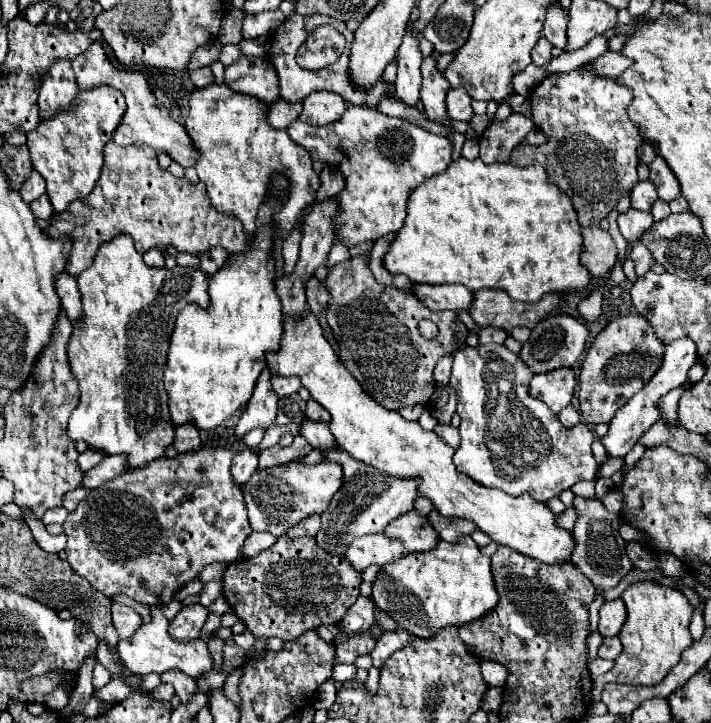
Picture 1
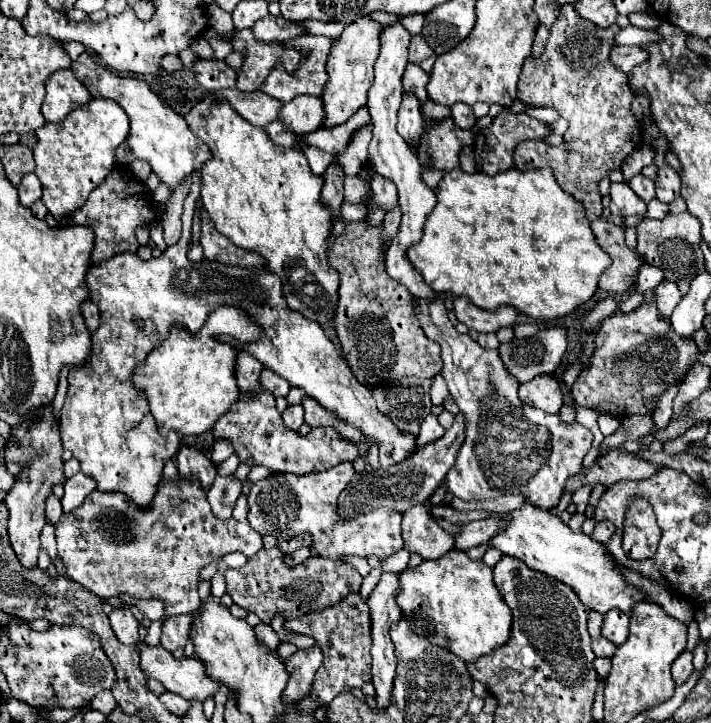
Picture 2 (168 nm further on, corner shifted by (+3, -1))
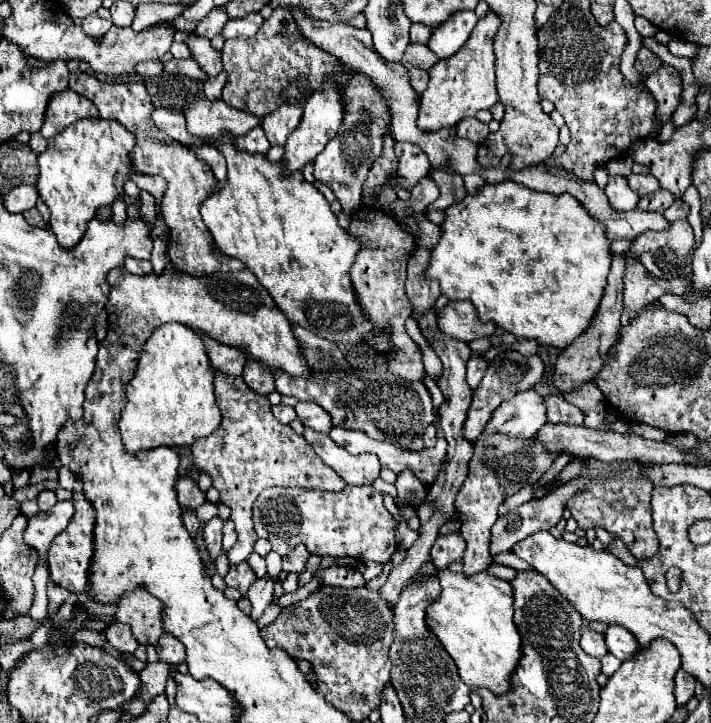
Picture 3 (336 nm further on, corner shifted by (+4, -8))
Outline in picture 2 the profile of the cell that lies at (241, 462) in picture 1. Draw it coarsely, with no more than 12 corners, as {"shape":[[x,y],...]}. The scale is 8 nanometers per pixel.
{"shape":[[217,476],[207,500],[213,516],[231,518],[241,482]]}

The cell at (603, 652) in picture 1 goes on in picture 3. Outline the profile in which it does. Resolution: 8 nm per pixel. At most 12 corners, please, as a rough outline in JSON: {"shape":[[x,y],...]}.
{"shape":[[582,627],[580,645],[590,657],[608,653],[604,635]]}

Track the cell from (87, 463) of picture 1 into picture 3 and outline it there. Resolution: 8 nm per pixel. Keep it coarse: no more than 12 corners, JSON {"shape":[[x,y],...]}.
{"shape":[[66,466],[58,469],[58,482],[72,491],[76,475]]}

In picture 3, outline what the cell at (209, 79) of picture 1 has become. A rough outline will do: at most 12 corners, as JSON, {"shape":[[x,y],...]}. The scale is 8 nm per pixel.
{"shape":[[170,59],[168,73],[206,81],[208,75],[194,59]]}

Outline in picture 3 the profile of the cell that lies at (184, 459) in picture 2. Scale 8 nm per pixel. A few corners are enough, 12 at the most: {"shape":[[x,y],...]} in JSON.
{"shape":[[188,475],[176,481],[178,503],[198,509],[206,493]]}

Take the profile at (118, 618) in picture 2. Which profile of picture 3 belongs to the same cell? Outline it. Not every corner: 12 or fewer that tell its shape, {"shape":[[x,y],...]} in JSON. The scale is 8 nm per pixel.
{"shape":[[120,621],[106,629],[106,639],[122,653],[138,647],[132,629]]}

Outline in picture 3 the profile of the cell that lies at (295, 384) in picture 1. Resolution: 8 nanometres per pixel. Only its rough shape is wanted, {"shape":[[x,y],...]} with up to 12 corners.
{"shape":[[250,361],[242,379],[262,395],[270,395],[274,377],[262,363]]}

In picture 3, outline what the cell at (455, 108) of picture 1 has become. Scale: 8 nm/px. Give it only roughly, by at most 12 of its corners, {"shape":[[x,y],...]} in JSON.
{"shape":[[476,117],[462,119],[456,135],[482,143],[490,133]]}

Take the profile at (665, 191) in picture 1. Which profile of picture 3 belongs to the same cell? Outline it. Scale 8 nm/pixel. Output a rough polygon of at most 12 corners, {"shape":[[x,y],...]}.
{"shape":[[666,189],[642,197],[640,211],[664,213],[674,201]]}

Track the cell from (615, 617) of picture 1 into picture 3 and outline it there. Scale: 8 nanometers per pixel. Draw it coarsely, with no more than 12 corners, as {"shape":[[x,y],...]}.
{"shape":[[608,625],[608,651],[620,661],[638,651],[636,639],[624,627]]}

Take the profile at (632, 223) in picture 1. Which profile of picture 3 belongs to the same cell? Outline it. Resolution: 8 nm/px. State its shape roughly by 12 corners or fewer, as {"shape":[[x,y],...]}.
{"shape":[[610,177],[604,191],[614,211],[632,211],[640,197],[624,177]]}

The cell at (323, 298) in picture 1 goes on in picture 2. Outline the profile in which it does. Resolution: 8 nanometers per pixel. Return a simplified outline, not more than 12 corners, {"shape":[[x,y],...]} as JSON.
{"shape":[[227,102],[187,116],[213,152],[215,228],[281,276],[289,310],[337,312],[331,210],[301,150]]}

